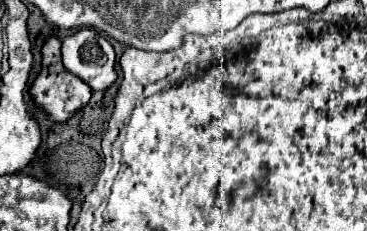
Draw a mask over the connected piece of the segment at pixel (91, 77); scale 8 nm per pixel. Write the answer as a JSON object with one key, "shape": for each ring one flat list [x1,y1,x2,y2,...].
{"shape":[[79,29,63,39,63,65,79,75,93,91,107,89,115,79,115,51,95,29]]}

